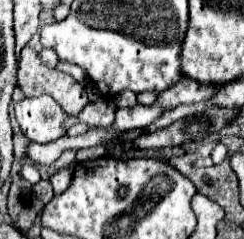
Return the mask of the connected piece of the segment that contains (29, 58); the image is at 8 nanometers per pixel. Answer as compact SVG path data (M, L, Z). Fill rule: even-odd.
M31 46L21 50L17 86L25 92L25 96L49 94L63 106L67 114L79 114L89 102L87 92L79 82L75 82L69 74L59 72L57 68L47 68L41 62L39 52L35 52Z

